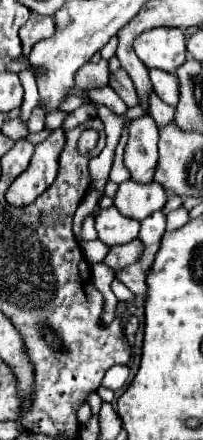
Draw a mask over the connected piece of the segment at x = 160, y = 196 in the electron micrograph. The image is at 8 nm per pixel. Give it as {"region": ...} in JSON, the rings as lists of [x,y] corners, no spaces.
{"region":[[[124,181],[118,187],[118,193],[114,197],[116,209],[130,219],[142,221],[150,217],[154,211],[160,211],[166,203],[166,191],[162,185],[156,185],[156,181],[148,185],[140,185],[136,181]]]}

